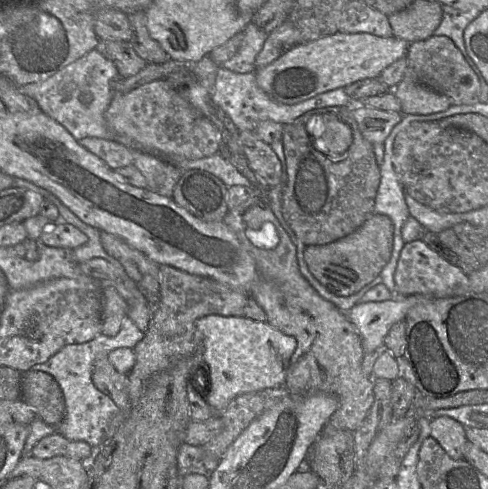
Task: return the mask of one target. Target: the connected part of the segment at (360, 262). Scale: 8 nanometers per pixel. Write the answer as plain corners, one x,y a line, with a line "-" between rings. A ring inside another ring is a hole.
372,214
351,234
324,245
308,246
304,260
315,279
329,292
347,297
355,294
380,275
393,248
394,225
384,214

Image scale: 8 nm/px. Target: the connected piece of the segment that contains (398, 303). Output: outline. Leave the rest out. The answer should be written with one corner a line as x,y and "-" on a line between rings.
421,295
398,296
381,302
357,303
344,312
357,330
364,353
381,351
393,324
405,321
409,309

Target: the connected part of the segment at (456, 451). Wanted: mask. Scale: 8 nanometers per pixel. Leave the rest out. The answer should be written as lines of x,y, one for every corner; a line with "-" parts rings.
448,416
430,419
431,436
453,459
464,459
463,448
468,441
465,427

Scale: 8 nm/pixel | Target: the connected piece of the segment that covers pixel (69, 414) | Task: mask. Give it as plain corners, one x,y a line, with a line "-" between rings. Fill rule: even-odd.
126,315
117,335
108,337
101,333
88,342
66,345
46,362
32,367
33,371
52,375
63,392
66,413
57,432
71,441
85,441
93,449
99,449
104,444
110,422
121,410
110,396
100,391
93,383
94,362
98,355
108,355
114,349
133,349
144,335
145,333

